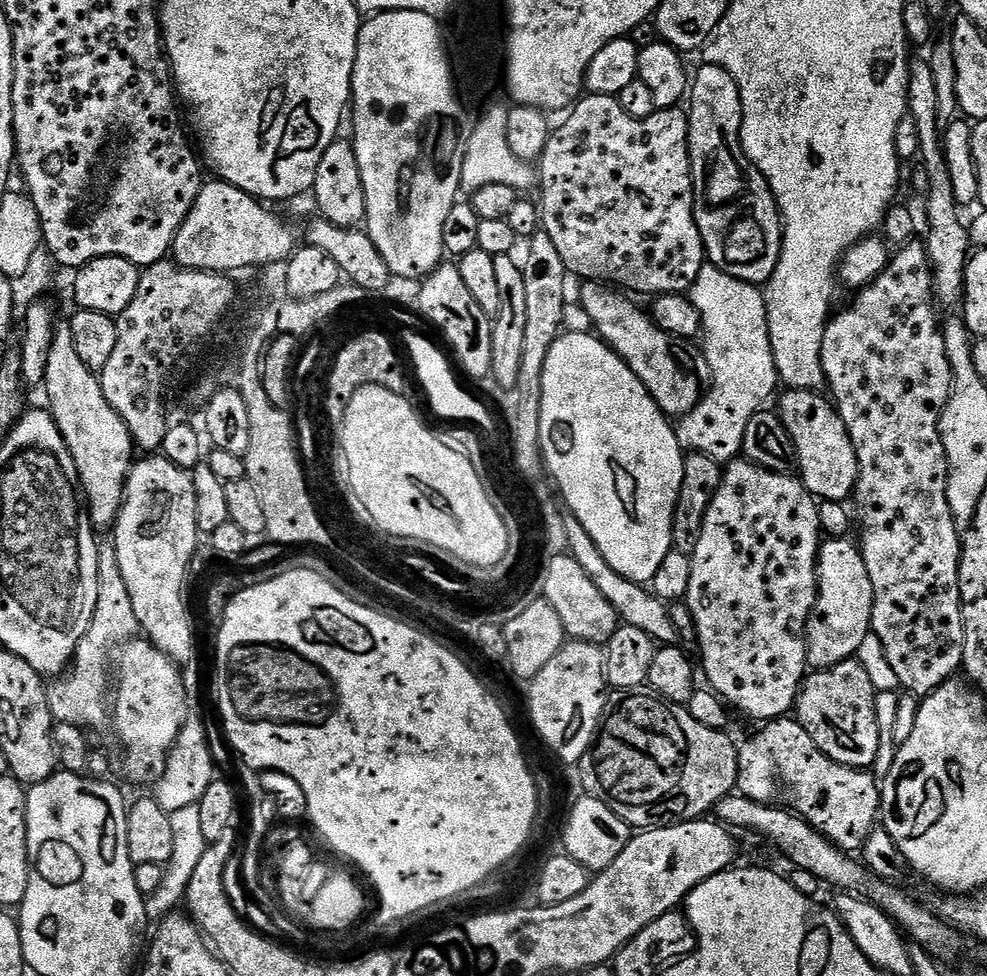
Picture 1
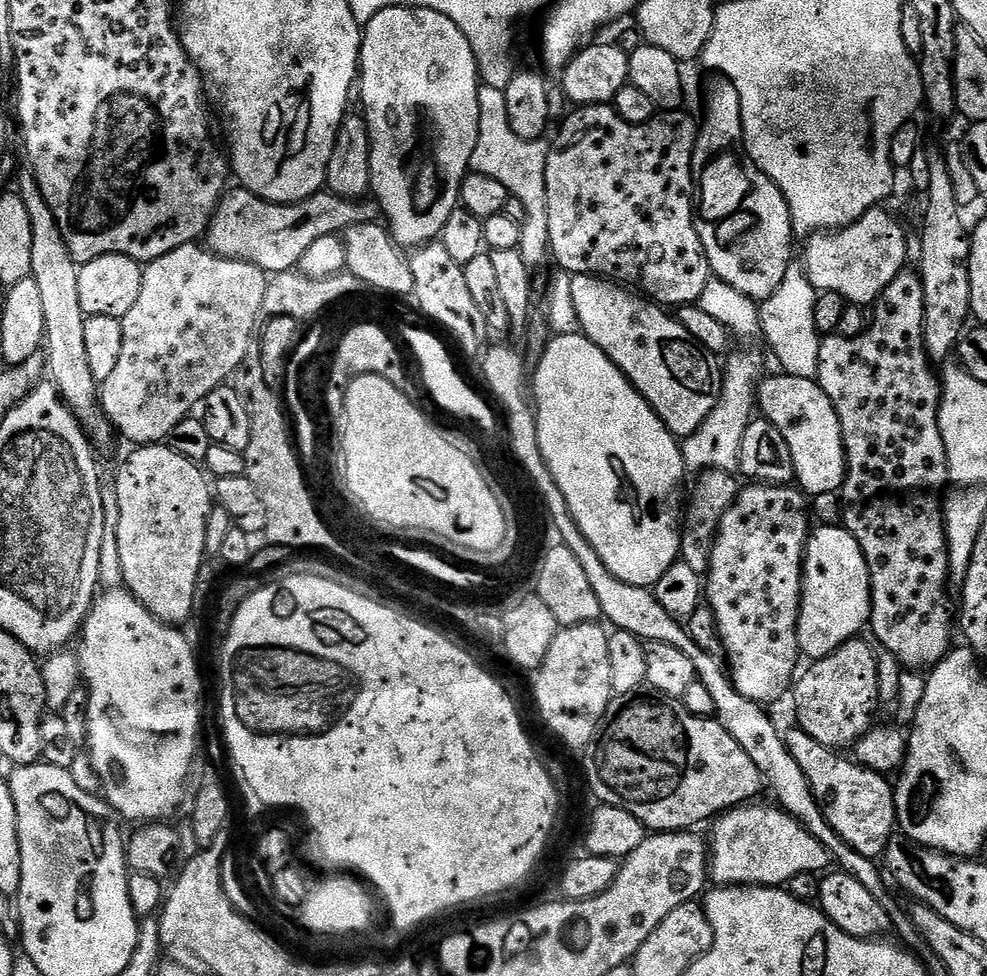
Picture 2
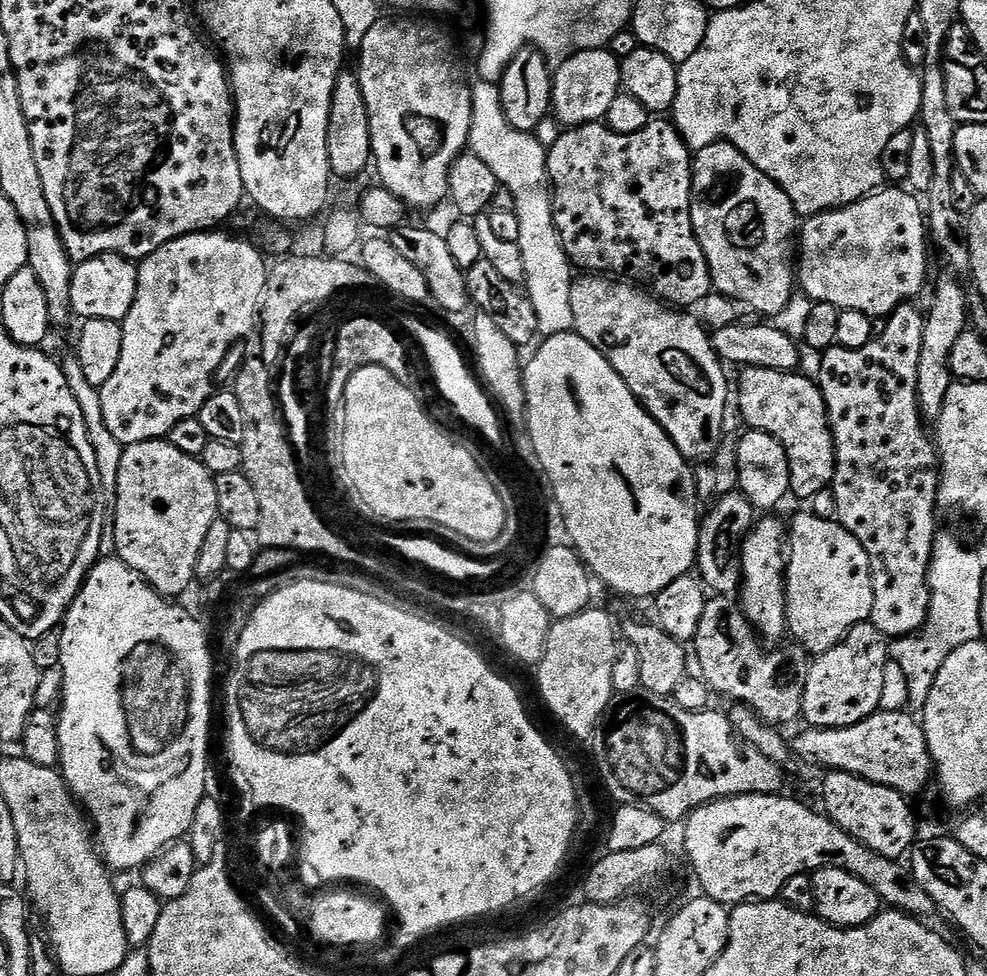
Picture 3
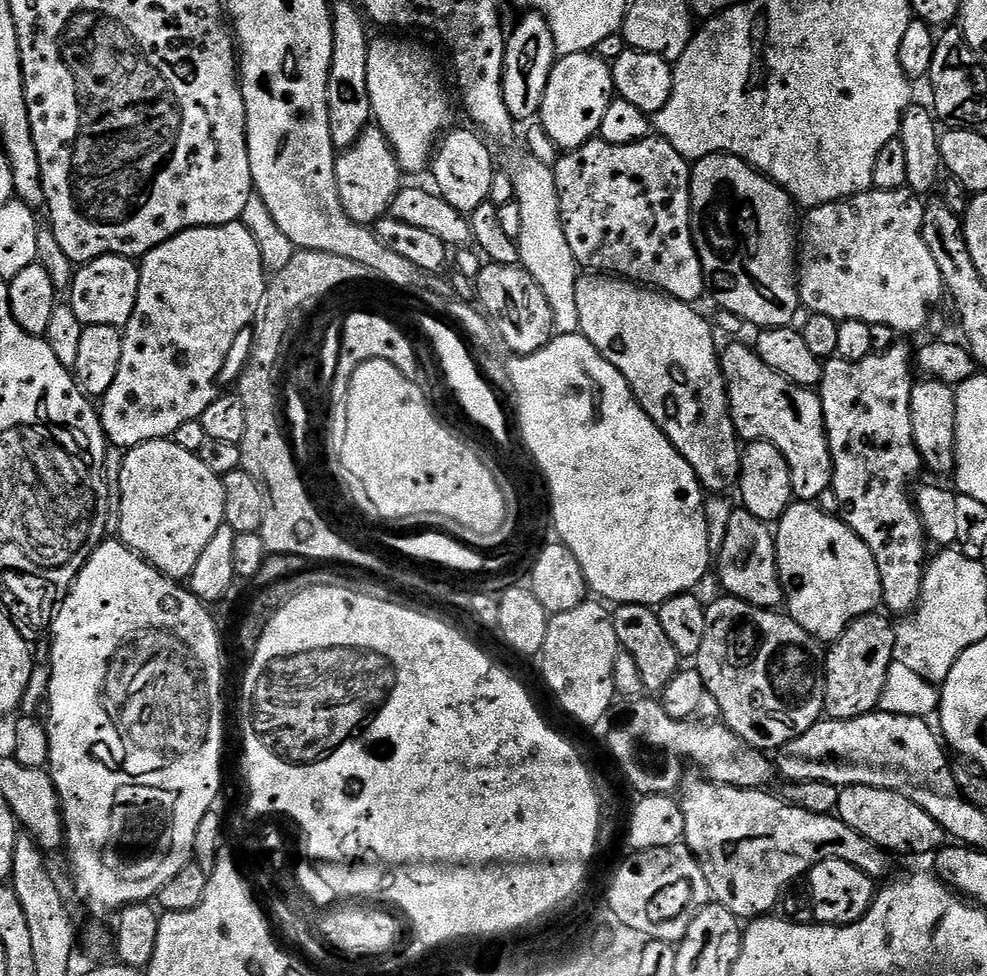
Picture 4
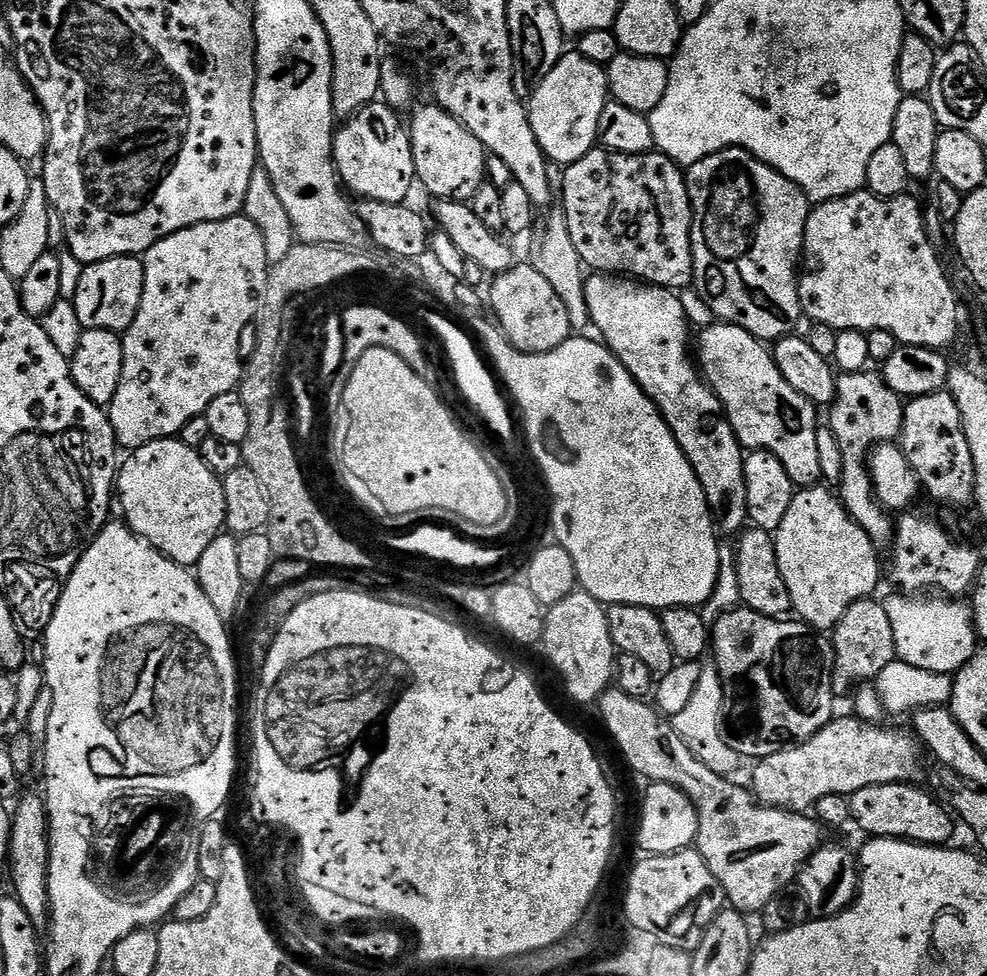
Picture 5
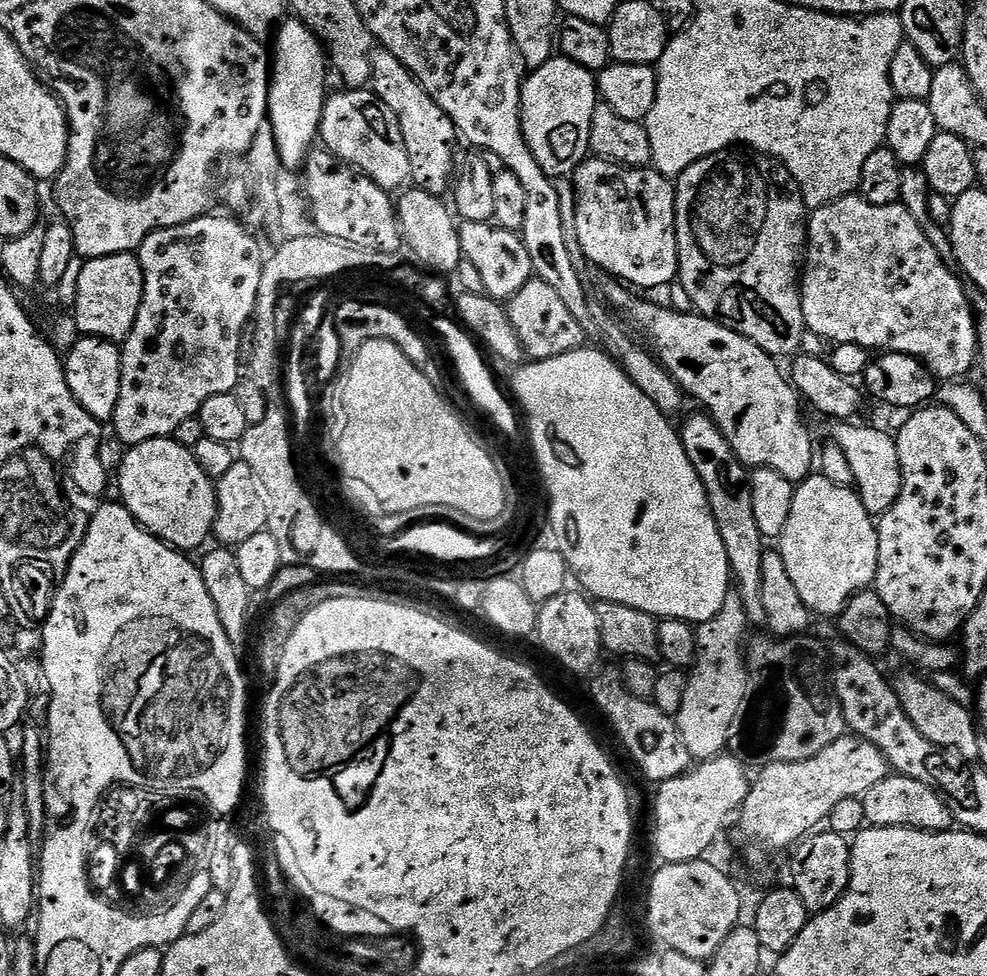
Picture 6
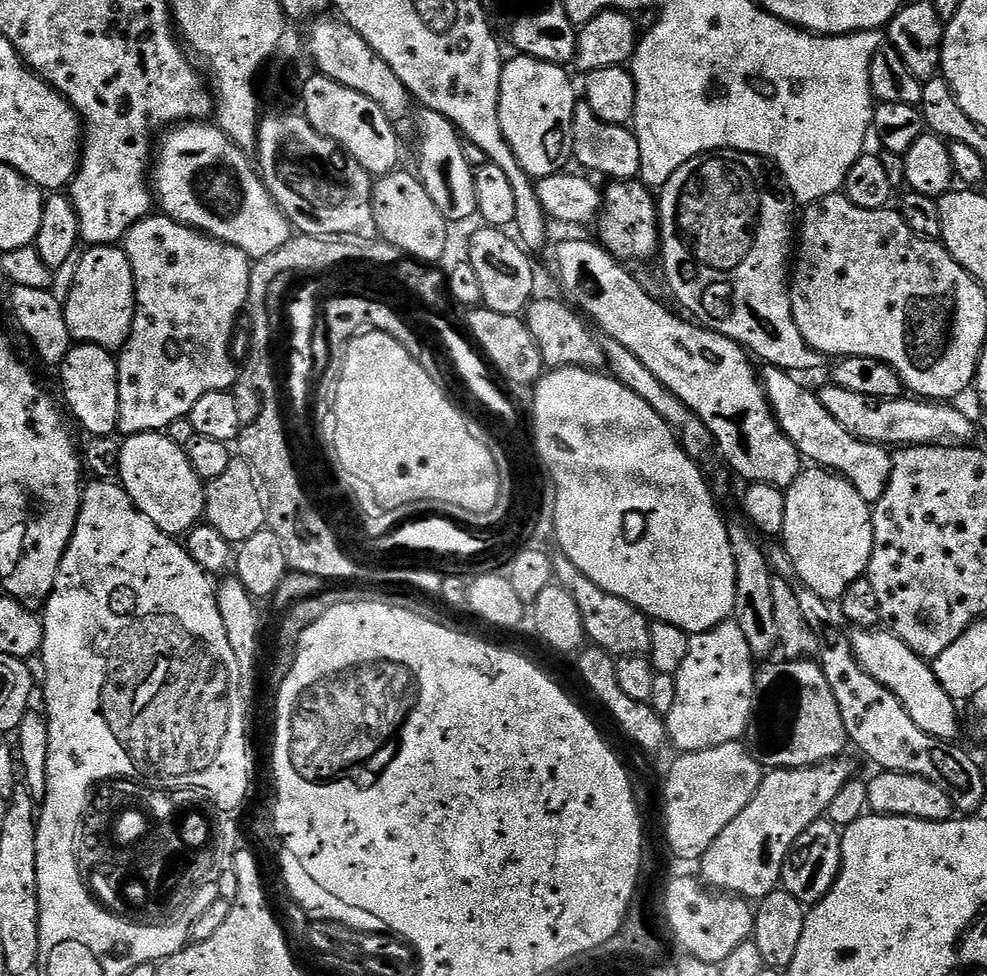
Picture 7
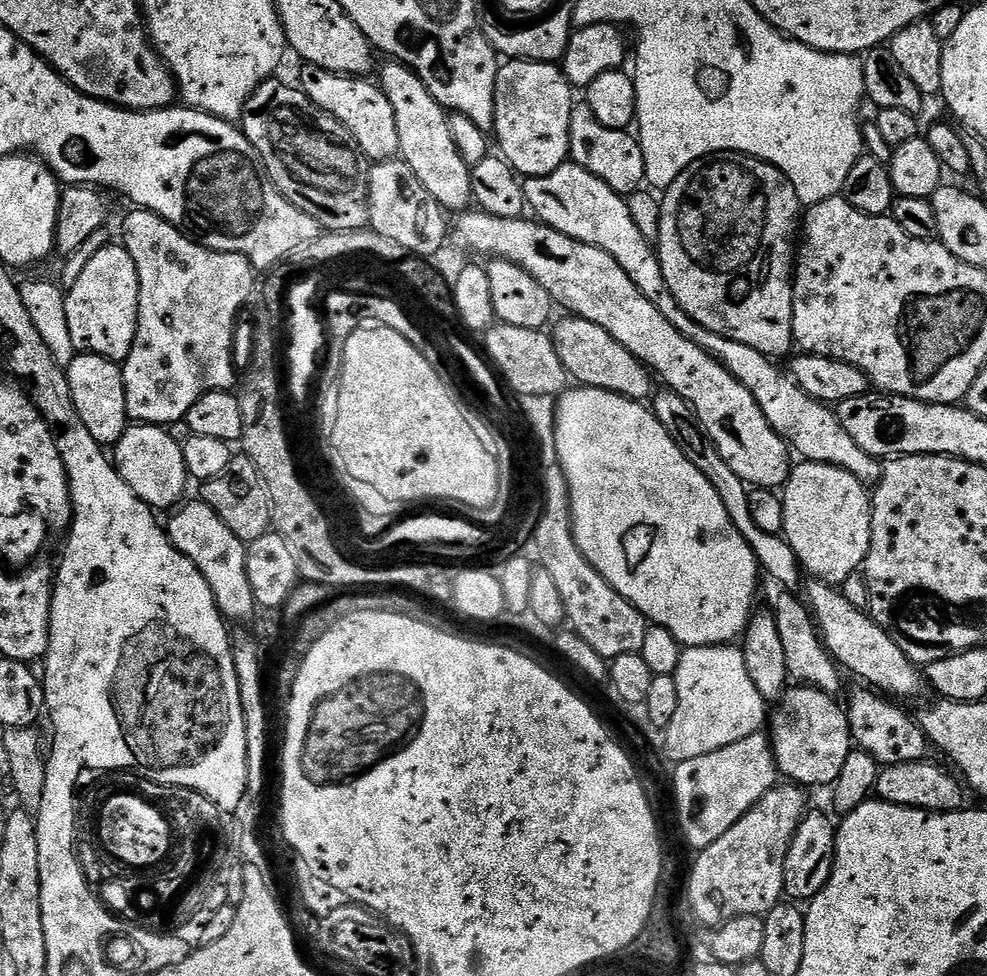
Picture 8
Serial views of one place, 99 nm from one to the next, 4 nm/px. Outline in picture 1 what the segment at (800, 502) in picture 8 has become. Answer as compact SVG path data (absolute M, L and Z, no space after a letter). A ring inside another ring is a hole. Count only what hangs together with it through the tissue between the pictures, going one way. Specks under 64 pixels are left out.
M828 538L820 545L820 560L816 564L816 601L806 633L808 668L812 670L838 666L838 662L853 659L866 634L872 631L874 586L870 586L864 555L850 541L848 538Z

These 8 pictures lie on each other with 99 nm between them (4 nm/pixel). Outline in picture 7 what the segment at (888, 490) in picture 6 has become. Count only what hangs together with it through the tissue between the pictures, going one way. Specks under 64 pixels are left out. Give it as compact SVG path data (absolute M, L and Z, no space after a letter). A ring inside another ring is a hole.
M765 367L762 372L764 392L768 395L768 403L772 405L772 413L780 429L794 442L801 457L805 461L813 460L813 465L824 470L831 470L848 480L862 494L868 505L878 502L882 498L884 486L892 473L892 458L886 454L883 444L871 444L865 440L854 438L846 426L834 422L830 410L822 406L819 395L815 391L803 388L797 377L783 368Z

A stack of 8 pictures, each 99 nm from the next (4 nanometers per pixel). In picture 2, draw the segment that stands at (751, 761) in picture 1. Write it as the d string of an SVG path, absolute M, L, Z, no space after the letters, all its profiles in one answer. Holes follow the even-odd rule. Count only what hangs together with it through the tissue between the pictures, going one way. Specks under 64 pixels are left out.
M792 726L792 729L786 732L783 739L790 754L794 756L795 762L798 762L798 765L802 768L802 773L809 780L810 790L820 805L820 810L829 826L858 854L873 861L883 857L884 851L888 849L890 837L898 828L896 823L896 794L893 785L891 783L887 784L884 781L887 779L881 773L872 772L864 765L856 763L855 759L848 757L847 760L844 757L847 755L822 746L814 738L810 738L810 734L806 734L799 726Z

